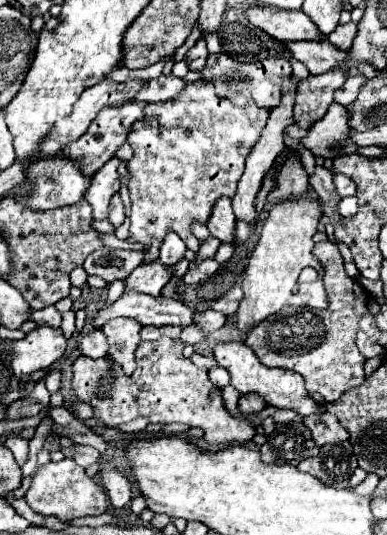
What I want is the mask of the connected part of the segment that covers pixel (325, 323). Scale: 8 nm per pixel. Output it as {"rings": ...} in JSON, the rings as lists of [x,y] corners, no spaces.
{"rings":[[[318,242],[312,252],[324,268],[324,286],[330,294],[330,306],[326,310],[296,306],[282,308],[274,316],[268,316],[264,322],[260,322],[254,330],[250,330],[246,344],[254,350],[262,364],[302,374],[308,392],[318,392],[326,402],[334,402],[348,388],[364,382],[366,358],[358,352],[356,334],[360,318],[368,310],[370,294],[360,286],[358,280],[346,274],[344,258],[334,242]]]}

